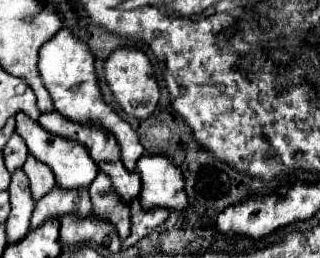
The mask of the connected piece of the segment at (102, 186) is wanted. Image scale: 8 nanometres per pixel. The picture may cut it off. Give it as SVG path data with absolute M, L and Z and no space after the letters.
M101 171L95 177L95 181L89 185L89 193L93 201L93 213L103 213L103 217L111 217L111 223L117 227L119 237L125 239L131 231L129 203L121 201L119 195L115 195L107 173Z

